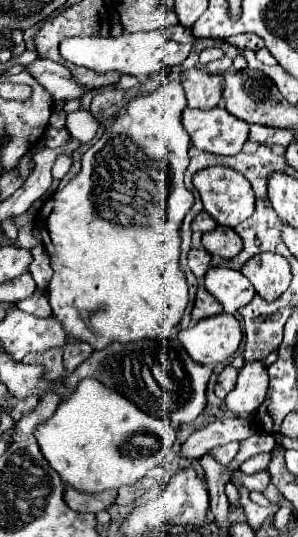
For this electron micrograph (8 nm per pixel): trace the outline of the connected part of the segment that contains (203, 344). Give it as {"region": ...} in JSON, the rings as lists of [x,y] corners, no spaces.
{"region":[[[222,312],[200,320],[192,328],[180,330],[178,338],[194,362],[216,366],[236,352],[242,340],[242,328],[234,316]]]}

